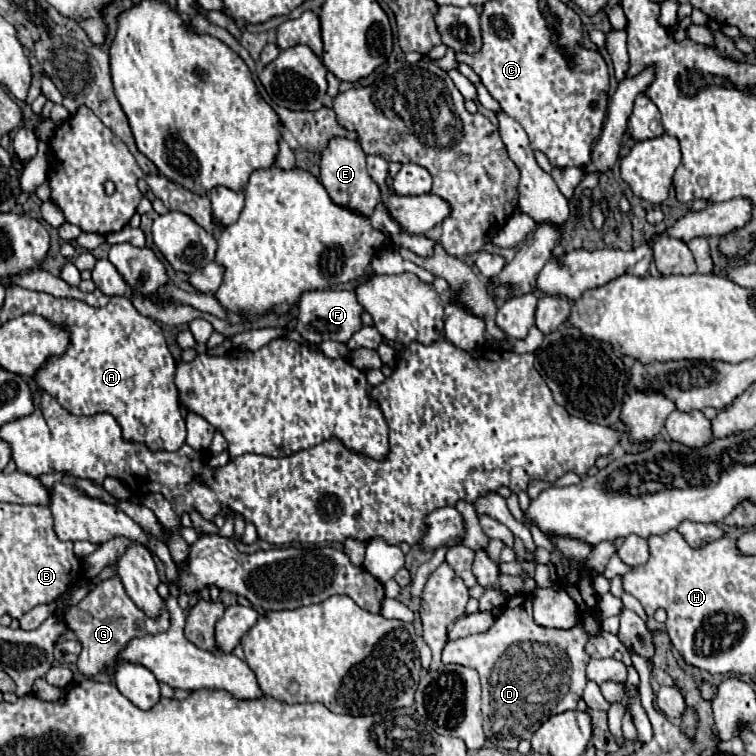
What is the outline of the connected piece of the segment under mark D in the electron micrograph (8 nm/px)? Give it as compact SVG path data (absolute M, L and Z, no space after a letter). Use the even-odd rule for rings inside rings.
M516 594L504 604L500 616L496 618L494 626L488 632L450 640L444 646L442 662L470 666L480 674L484 734L496 748L516 750L520 740L530 740L532 734L540 728L542 716L546 720L554 714L576 708L576 704L582 696L582 690L586 686L586 664L588 664L590 656L584 646L588 644L590 638L592 638L592 634L586 632L582 620L576 626L572 626L572 630L552 630L552 628L536 626L534 618L532 618L532 596Z

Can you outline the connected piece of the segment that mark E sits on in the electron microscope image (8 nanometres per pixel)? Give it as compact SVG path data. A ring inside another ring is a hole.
M330 138L326 148L320 152L320 182L328 190L330 198L346 208L352 208L360 214L370 216L376 204L380 202L380 188L376 182L372 182L368 170L366 170L366 154L358 140L350 138Z

